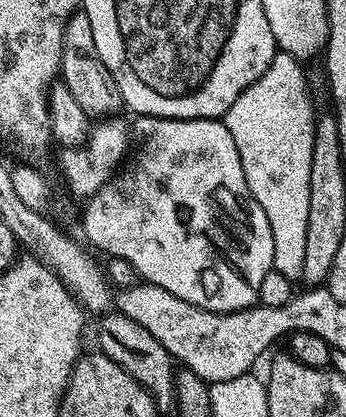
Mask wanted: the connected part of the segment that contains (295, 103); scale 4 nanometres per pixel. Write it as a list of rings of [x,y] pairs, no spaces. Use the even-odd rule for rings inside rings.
[[[278,51],[263,77],[252,83],[223,117],[224,125],[235,141],[235,149],[239,149],[243,177],[247,177],[247,189],[251,189],[263,213],[267,213],[267,221],[271,225],[273,270],[294,281],[300,280],[303,273],[307,242],[307,204],[311,198],[311,148],[315,145],[318,116],[318,112],[313,111],[313,95],[309,92],[311,84],[306,68],[301,67],[304,67],[302,60],[291,57],[285,51]]]

